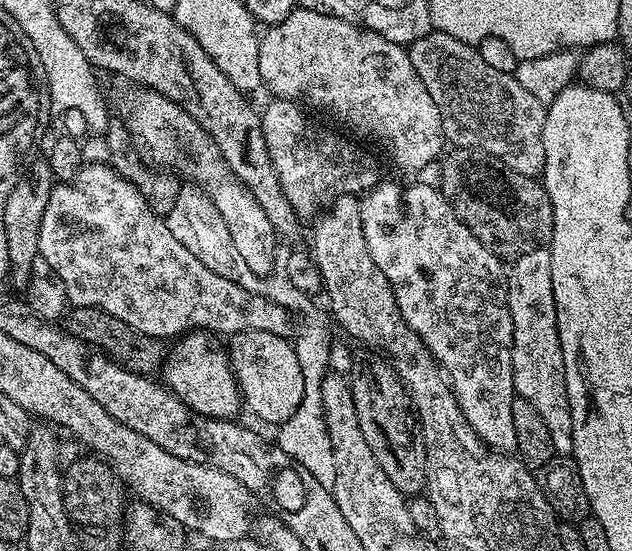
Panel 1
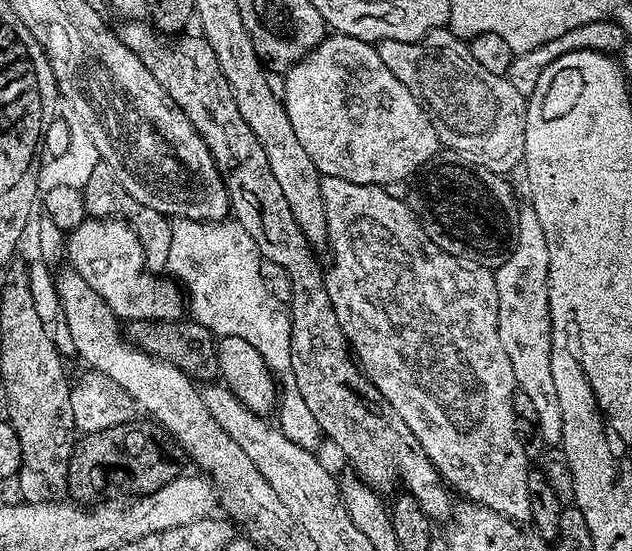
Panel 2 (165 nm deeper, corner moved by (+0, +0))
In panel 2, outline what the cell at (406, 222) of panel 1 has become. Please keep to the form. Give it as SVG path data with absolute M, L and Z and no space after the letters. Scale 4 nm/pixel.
M333 176L321 179L320 193L326 210L326 226L328 227L327 247L332 248L332 265L326 268L324 281L330 302L334 306L334 314L338 316L338 326L342 326L342 334L346 334L353 357L359 363L360 371L379 390L382 398L386 398L386 402L390 402L390 406L398 410L402 422L410 426L414 438L418 438L422 450L426 450L426 454L432 459L432 465L440 471L445 481L457 493L460 491L465 501L500 512L507 520L531 521L530 486L528 485L530 461L524 449L524 442L520 439L520 428L512 405L514 394L518 391L514 378L514 366L510 366L510 358L502 346L502 338L498 338L498 286L495 271L458 258L454 254L446 254L446 250L442 250L430 238L430 234L426 234L419 218L412 213L407 203L401 197L399 200L398 197L391 196L388 192L391 191L387 187L375 184L355 184Z

